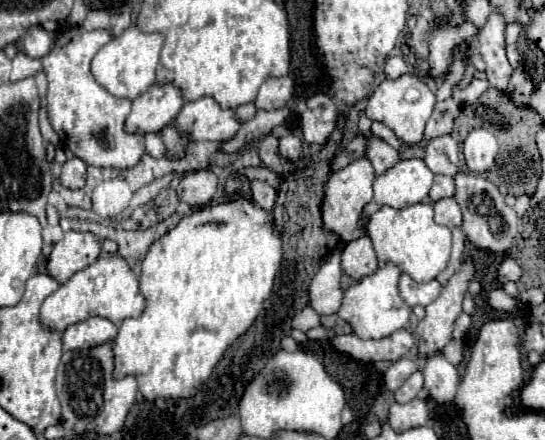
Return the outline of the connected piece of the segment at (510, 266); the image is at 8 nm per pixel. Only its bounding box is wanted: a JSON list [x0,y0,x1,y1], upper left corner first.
[499,257,523,283]

